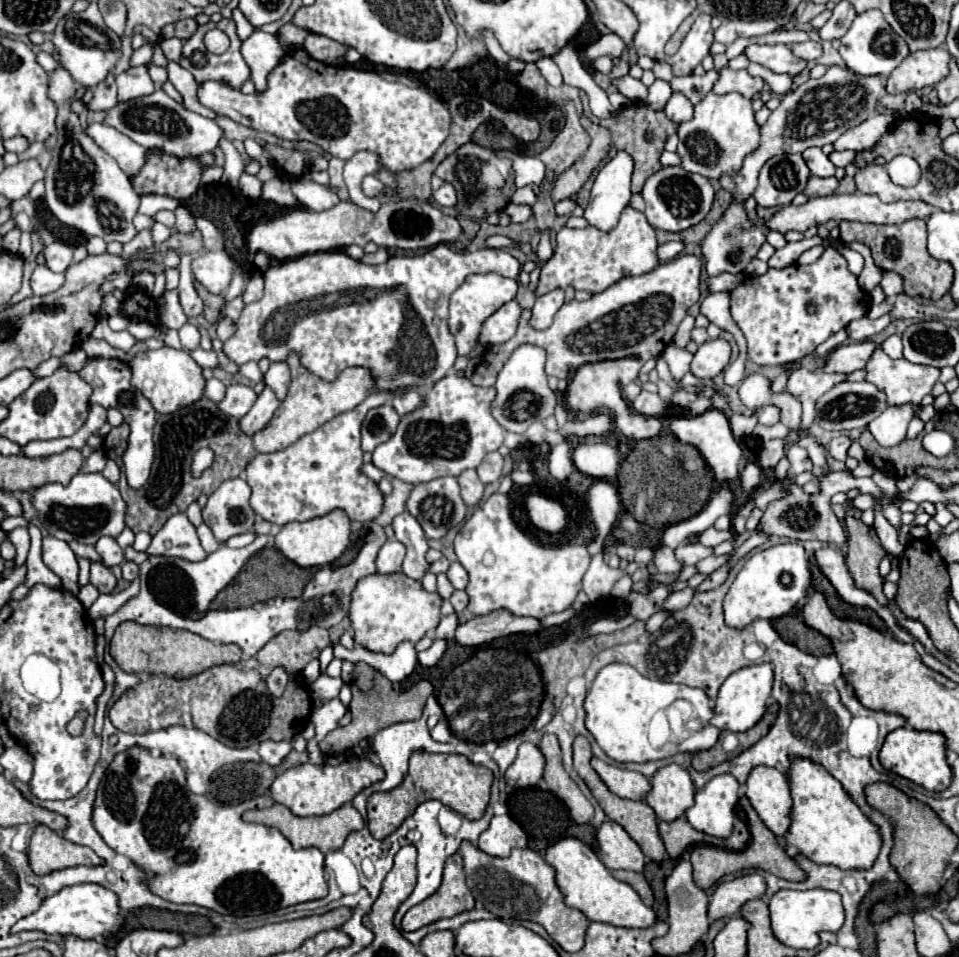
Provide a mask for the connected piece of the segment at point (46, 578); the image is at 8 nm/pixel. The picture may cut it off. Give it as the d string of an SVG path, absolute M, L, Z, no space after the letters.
M28 524L28 532L32 538L30 554L26 560L28 576L26 576L26 582L12 592L12 596L24 596L24 592L28 592L28 588L32 588L32 584L48 584L50 588L60 588L60 578L52 570L48 570L46 564L42 562L42 532L40 532L40 528L36 528L34 524Z

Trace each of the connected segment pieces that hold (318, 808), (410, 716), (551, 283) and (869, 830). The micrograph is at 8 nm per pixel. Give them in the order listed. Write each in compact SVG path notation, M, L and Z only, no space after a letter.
M368 758L346 760L338 766L302 764L276 776L276 780L270 786L270 796L274 802L286 806L296 816L324 816L348 804L360 790L368 788L370 784L382 778L384 778L384 770L378 764L370 762Z
M364 662L354 664L354 676L348 684L350 684L352 694L354 694L352 702L350 702L352 722L348 726L342 726L342 728L328 732L328 736L318 742L318 748L322 750L322 754L346 752L346 750L350 750L350 746L356 746L364 738L372 738L378 730L382 730L390 724L406 722L406 720L418 720L422 716L426 698L432 694L432 684L426 680L416 682L412 688L408 688L404 692L396 692L392 682L386 676L382 676L378 670L374 670L372 666L368 666Z
M626 206L618 226L612 232L600 232L598 228L562 228L556 234L554 256L542 266L536 296L542 296L554 288L572 286L574 290L586 290L590 294L602 292L624 276L638 276L654 270L660 260L656 254L658 240L654 228L648 224L644 212Z
M794 756L790 760L790 768L788 768L788 784L790 784L790 794L792 794L792 810L790 810L790 828L786 832L786 842L788 846L794 846L798 850L798 854L810 858L816 864L832 864L838 868L870 868L880 852L880 844L882 838L878 834L878 826L872 824L862 812L860 808L852 802L852 798L844 792L842 784L830 774L826 772L826 768L810 758L802 758L802 756Z

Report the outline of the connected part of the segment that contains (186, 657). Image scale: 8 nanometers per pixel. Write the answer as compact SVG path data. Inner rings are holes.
M124 622L116 628L110 642L110 654L124 672L140 674L164 674L170 678L190 678L218 664L232 664L242 658L242 650L236 644L216 644L188 630L160 628L160 626L142 626Z

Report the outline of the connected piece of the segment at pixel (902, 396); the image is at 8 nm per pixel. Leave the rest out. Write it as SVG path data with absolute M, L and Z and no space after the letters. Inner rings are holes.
M878 346L870 360L866 362L866 382L874 384L880 392L886 394L886 402L888 406L902 406L902 404L914 404L918 406L922 402L924 396L930 394L930 388L934 386L936 378L940 376L940 370L938 368L932 368L932 366L920 366L920 364L912 364L908 362L906 358L900 358L900 360L892 360L884 350L882 346Z

